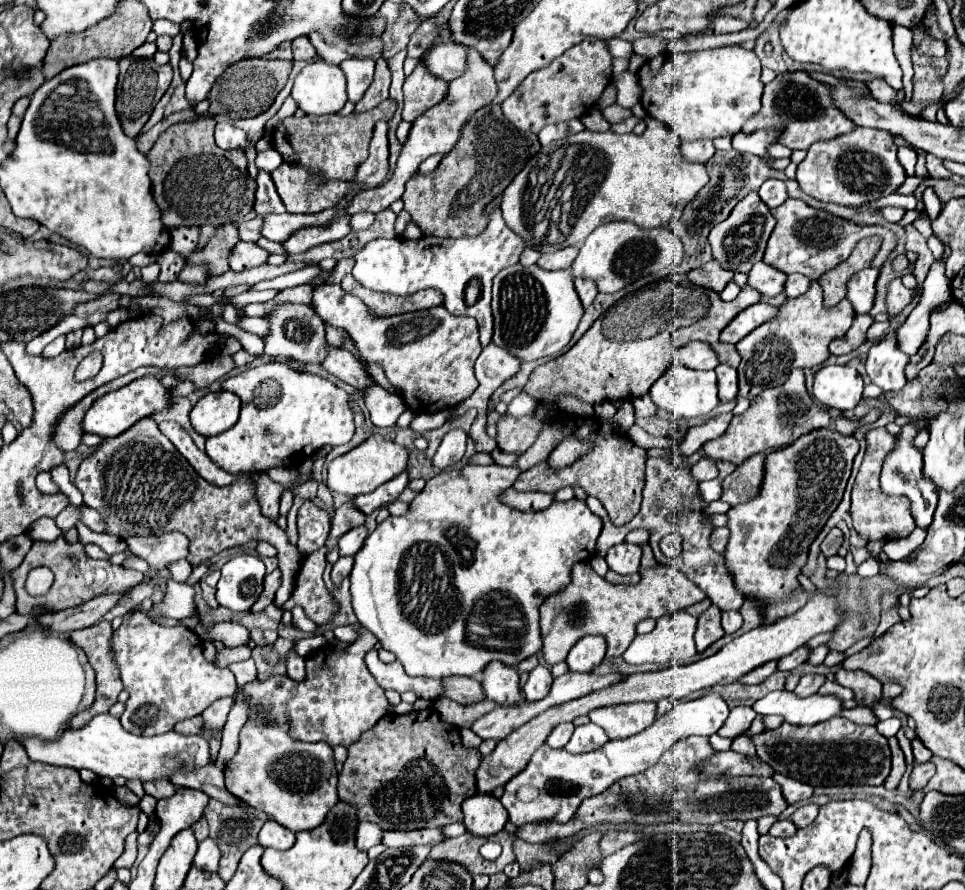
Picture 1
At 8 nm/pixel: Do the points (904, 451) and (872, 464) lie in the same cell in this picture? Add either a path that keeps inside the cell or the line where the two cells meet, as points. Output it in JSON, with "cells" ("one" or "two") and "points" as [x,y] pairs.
{"cells":"two","points":[[897,436],[896,446],[887,456],[882,468],[880,478],[881,489],[888,496],[902,495],[908,498],[909,511],[917,527]]}

